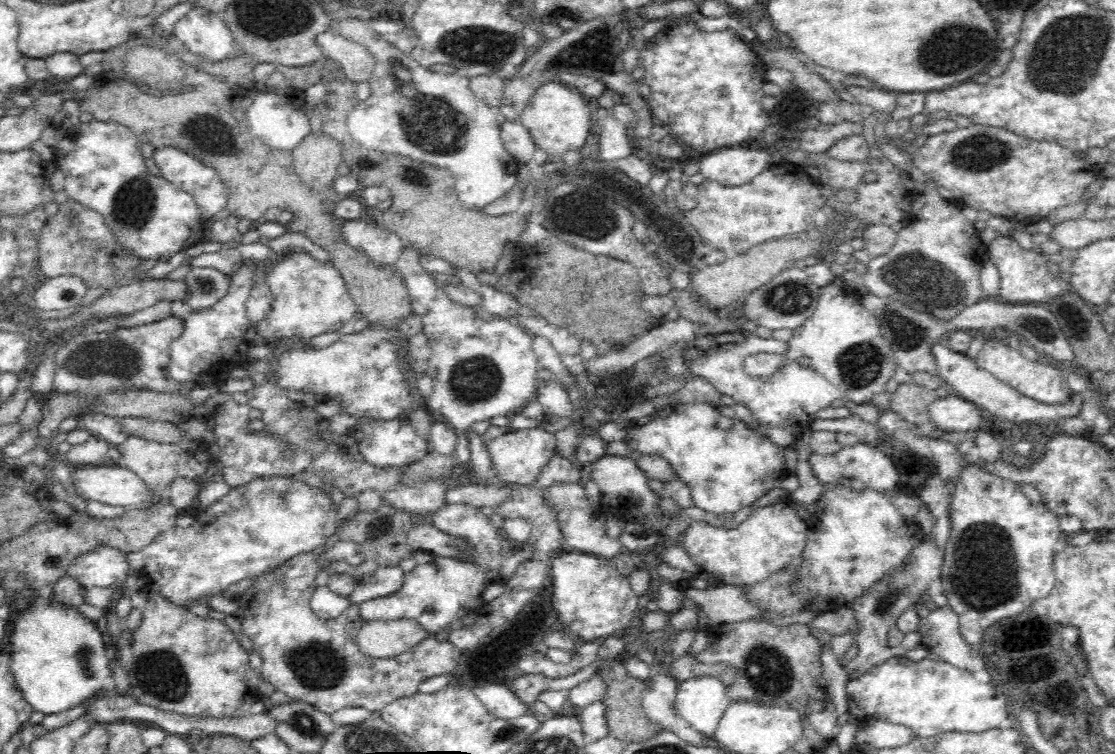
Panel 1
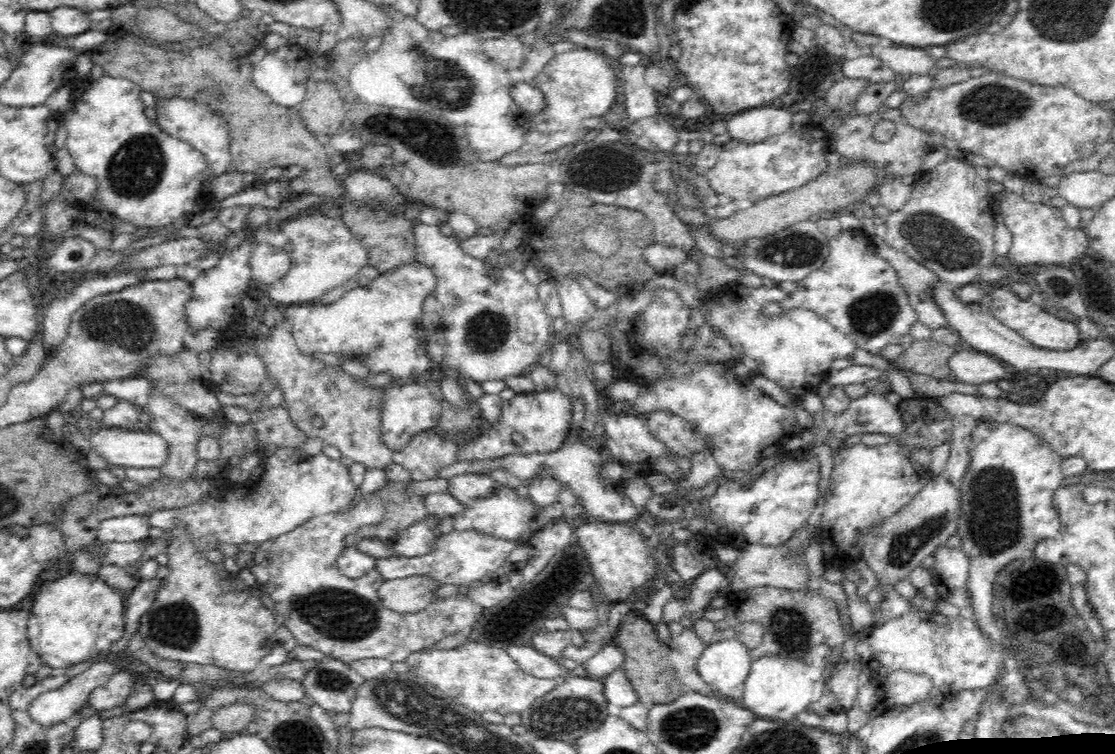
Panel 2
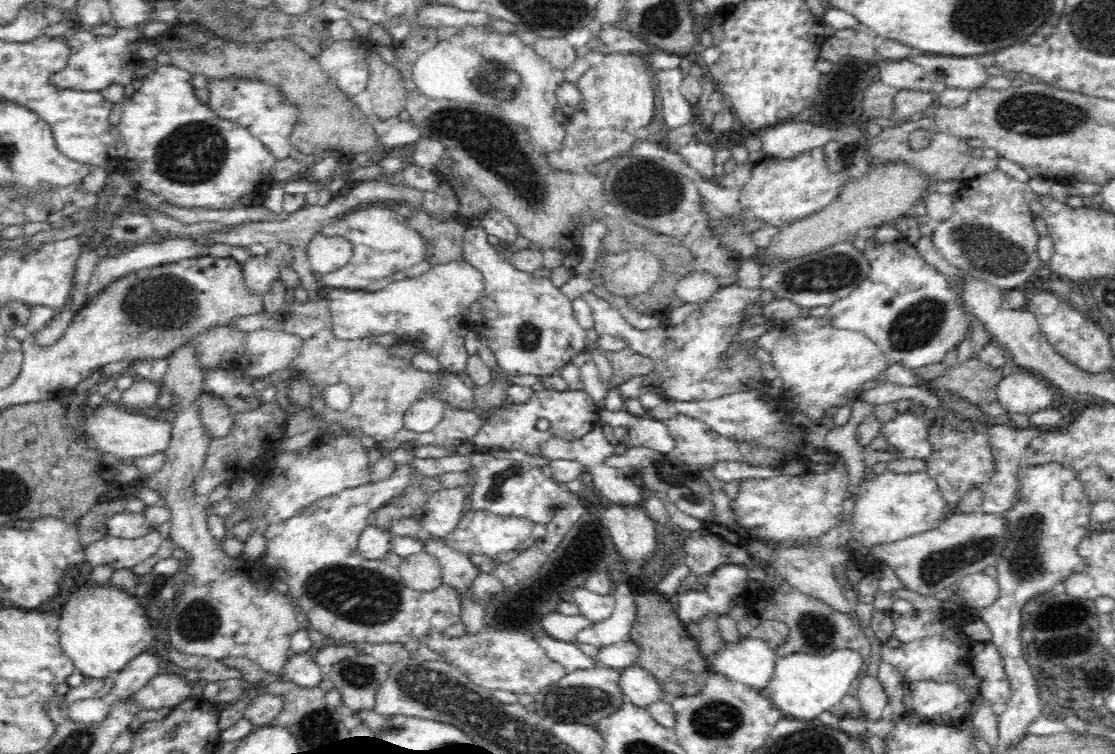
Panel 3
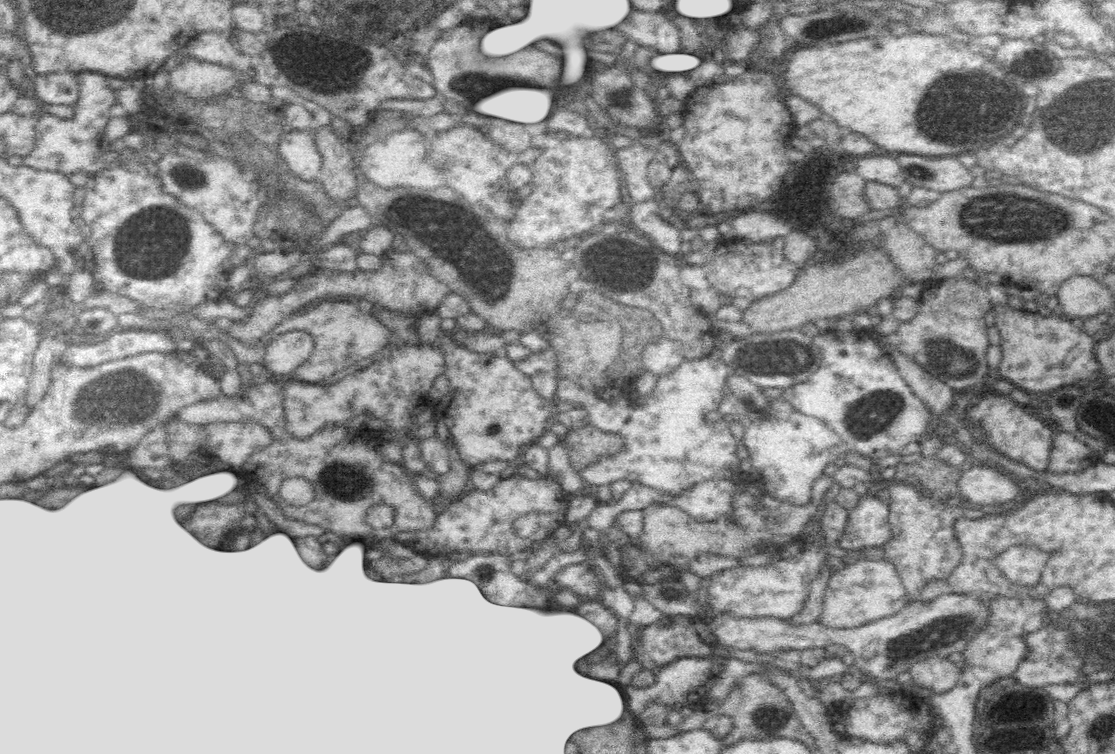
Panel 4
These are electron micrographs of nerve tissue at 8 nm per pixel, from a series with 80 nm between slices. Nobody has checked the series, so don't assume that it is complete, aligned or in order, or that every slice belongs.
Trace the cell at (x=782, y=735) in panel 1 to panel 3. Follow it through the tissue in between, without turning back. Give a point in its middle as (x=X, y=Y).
(x=804, y=687)

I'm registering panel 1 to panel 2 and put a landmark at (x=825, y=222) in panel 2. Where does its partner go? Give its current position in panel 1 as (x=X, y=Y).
(x=810, y=268)

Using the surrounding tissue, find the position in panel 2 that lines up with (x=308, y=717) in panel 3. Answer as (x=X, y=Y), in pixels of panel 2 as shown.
(x=288, y=727)

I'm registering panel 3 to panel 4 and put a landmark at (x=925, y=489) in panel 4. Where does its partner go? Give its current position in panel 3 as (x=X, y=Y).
(x=967, y=399)

